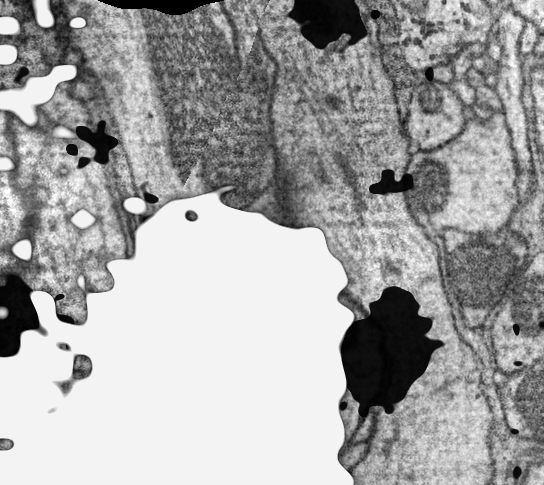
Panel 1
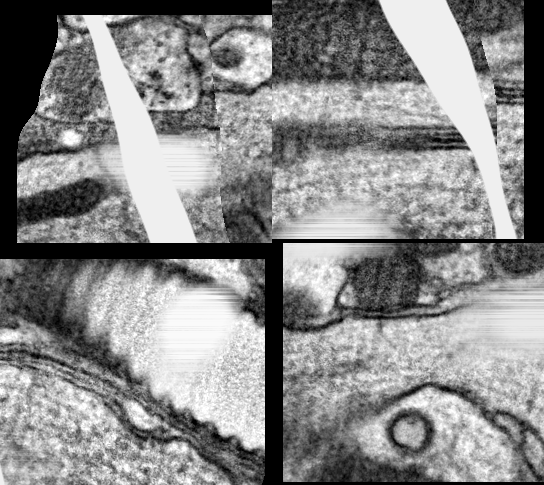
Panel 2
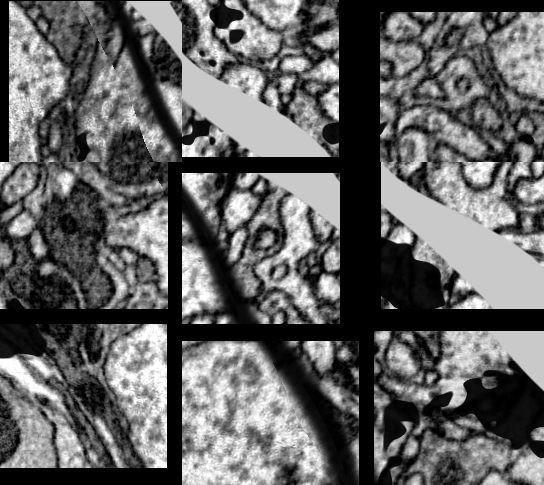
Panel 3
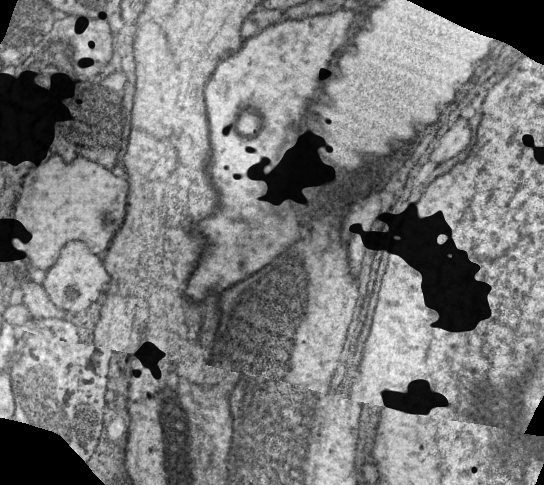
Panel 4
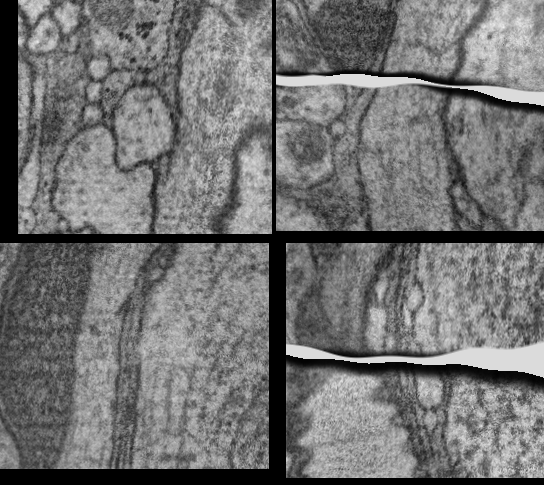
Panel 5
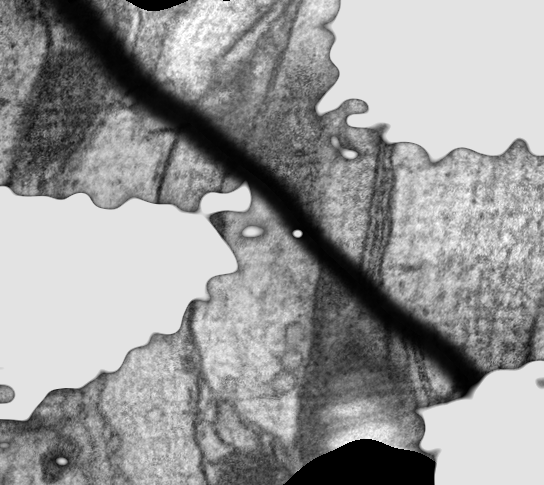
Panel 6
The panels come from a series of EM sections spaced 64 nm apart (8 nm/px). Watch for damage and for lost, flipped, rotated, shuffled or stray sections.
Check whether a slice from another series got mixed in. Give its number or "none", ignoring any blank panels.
3

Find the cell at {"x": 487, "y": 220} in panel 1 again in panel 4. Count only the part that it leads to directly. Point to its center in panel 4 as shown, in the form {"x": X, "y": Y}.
{"x": 58, "y": 201}

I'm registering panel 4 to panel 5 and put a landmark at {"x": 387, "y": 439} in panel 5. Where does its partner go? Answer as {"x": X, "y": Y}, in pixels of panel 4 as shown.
{"x": 431, "y": 86}

